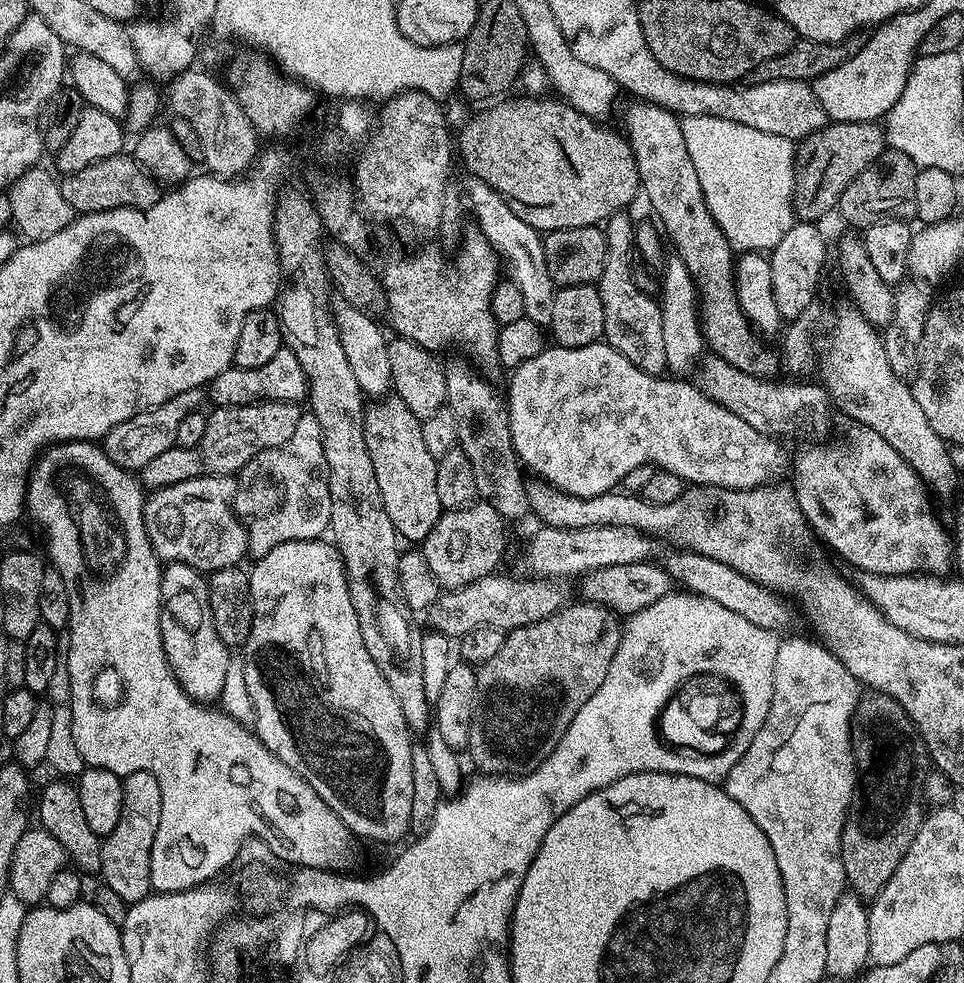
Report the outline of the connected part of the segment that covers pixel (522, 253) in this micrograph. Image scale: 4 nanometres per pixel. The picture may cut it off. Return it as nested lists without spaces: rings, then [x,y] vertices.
[[[468,176],[464,188],[468,191],[468,200],[472,203],[472,212],[476,215],[475,227],[492,243],[496,255],[506,265],[507,279],[513,280],[522,290],[522,306],[524,319],[541,326],[550,322],[550,313],[554,311],[554,298],[558,285],[550,278],[550,270],[546,270],[546,254],[541,233],[531,228],[498,193],[477,176]]]

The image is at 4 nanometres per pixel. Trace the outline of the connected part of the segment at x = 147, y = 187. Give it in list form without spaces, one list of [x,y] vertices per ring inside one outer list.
[[[128,154],[94,162],[86,166],[86,170],[67,173],[60,180],[60,189],[62,198],[70,202],[72,211],[76,214],[105,212],[111,208],[149,208],[157,204],[162,195],[161,185]]]

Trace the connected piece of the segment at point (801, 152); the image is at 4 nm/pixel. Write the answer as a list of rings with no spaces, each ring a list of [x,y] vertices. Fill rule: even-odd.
[[[829,122],[822,130],[799,141],[796,148],[796,181],[792,195],[795,215],[804,220],[820,220],[827,212],[837,211],[842,194],[870,162],[886,151],[884,129],[879,123]]]

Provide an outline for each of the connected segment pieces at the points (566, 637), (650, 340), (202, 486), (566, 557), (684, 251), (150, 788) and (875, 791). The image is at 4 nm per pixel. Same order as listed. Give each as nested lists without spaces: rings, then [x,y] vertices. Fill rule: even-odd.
[[[569,602],[564,607],[559,608],[554,614],[550,614],[550,618],[542,618],[542,622],[534,622],[530,626],[515,628],[512,632],[507,633],[502,646],[498,649],[498,654],[494,654],[494,658],[490,658],[490,662],[481,664],[476,668],[480,696],[476,699],[476,719],[472,722],[470,742],[466,752],[467,755],[472,755],[472,760],[480,767],[477,769],[481,773],[490,776],[511,776],[515,778],[534,772],[536,767],[556,749],[558,742],[566,734],[570,722],[574,722],[574,714],[578,714],[578,710],[582,710],[582,706],[592,697],[594,690],[598,690],[598,686],[602,686],[602,682],[606,682],[606,674],[610,670],[610,662],[614,662],[614,654],[620,645],[621,617],[617,613],[611,612],[609,608],[604,607],[603,604],[579,603]]]
[[[617,214],[606,221],[606,270],[598,281],[604,315],[604,340],[622,358],[630,358],[634,366],[646,370],[646,374],[659,376],[668,368],[666,342],[662,342],[662,310],[657,297],[647,296],[636,285],[632,268],[628,263],[634,257],[634,220],[628,214]]]
[[[203,476],[178,482],[174,486],[155,489],[144,501],[144,521],[150,542],[168,564],[185,564],[205,574],[223,568],[234,568],[241,563],[243,556],[249,555],[248,532],[245,530],[232,500],[236,497],[236,480],[230,476]]]
[[[586,526],[585,528],[537,527],[525,552],[524,564],[536,578],[565,578],[593,572],[606,566],[626,566],[630,562],[651,561],[657,541],[626,526]]]
[[[632,102],[632,105],[624,112],[622,132],[628,145],[632,147],[643,195],[648,195],[648,204],[652,207],[653,214],[657,216],[655,219],[658,221],[659,227],[666,235],[667,241],[670,244],[672,242],[676,247],[675,255],[690,270],[696,283],[696,291],[702,297],[700,319],[707,347],[715,355],[721,356],[726,362],[730,362],[743,372],[749,372],[751,376],[771,377],[773,375],[771,372],[776,368],[776,360],[778,364],[777,353],[775,356],[770,349],[760,345],[759,338],[761,339],[761,337],[758,335],[757,329],[738,302],[734,253],[730,242],[722,234],[718,222],[714,222],[714,218],[706,206],[706,198],[702,194],[702,182],[698,182],[698,173],[694,170],[694,162],[690,162],[690,150],[686,150],[686,138],[682,138],[682,126],[676,113],[668,112],[657,104]]]
[[[135,772],[123,777],[122,786],[122,818],[118,818],[118,826],[102,840],[102,866],[99,875],[103,883],[108,885],[127,905],[137,904],[153,891],[150,882],[150,850],[154,846],[154,834],[158,834],[158,822],[162,822],[162,786],[158,786],[158,778],[149,772]]]
[[[868,694],[856,707],[854,717],[854,755],[857,769],[862,773],[858,784],[858,795],[844,818],[842,834],[842,866],[847,887],[861,898],[874,898],[890,880],[890,874],[898,870],[898,862],[910,850],[910,842],[918,834],[926,815],[924,784],[930,771],[928,748],[920,739],[911,718],[894,698],[879,694]]]

